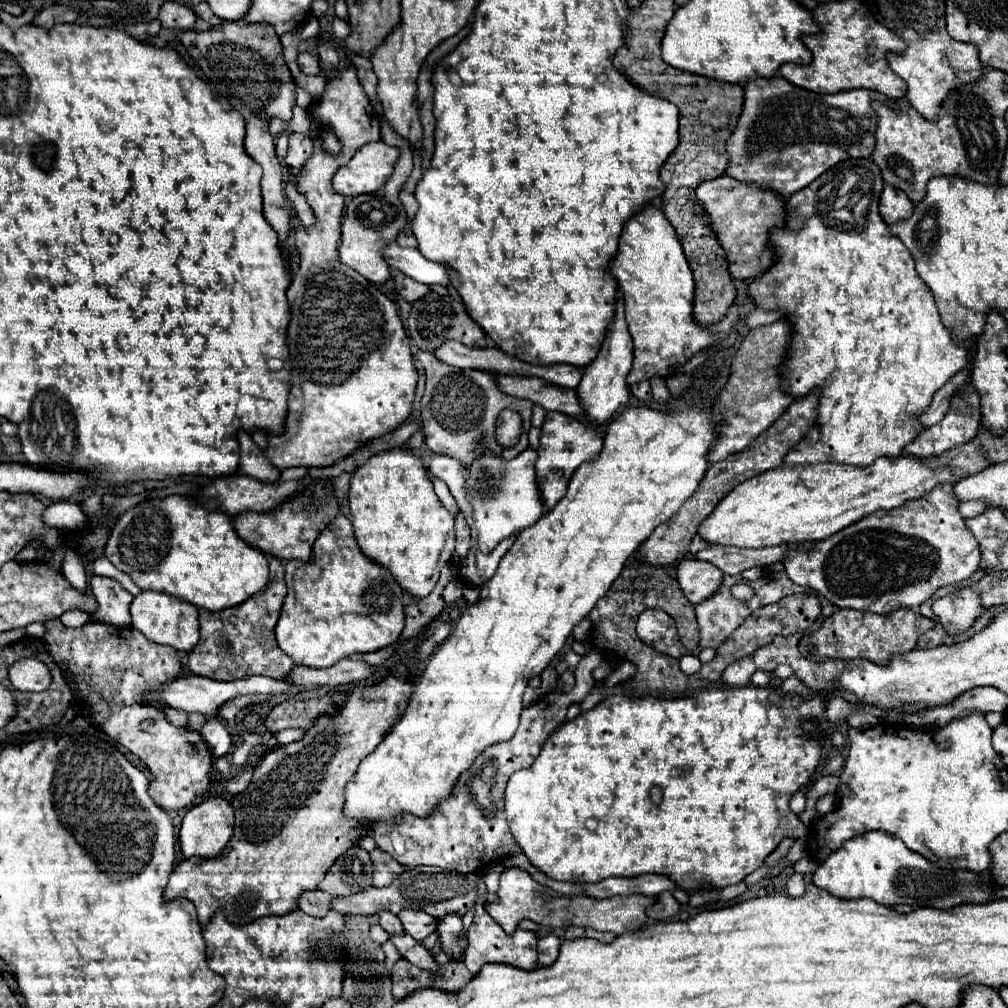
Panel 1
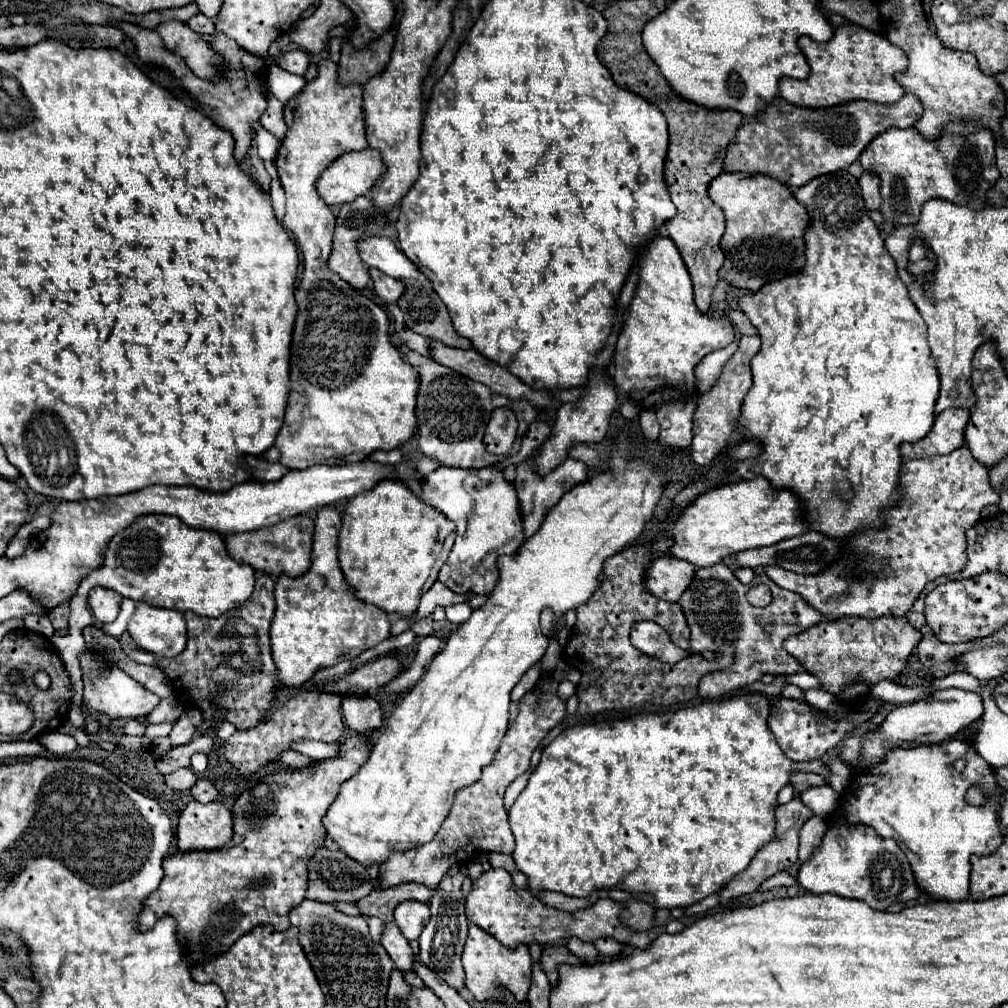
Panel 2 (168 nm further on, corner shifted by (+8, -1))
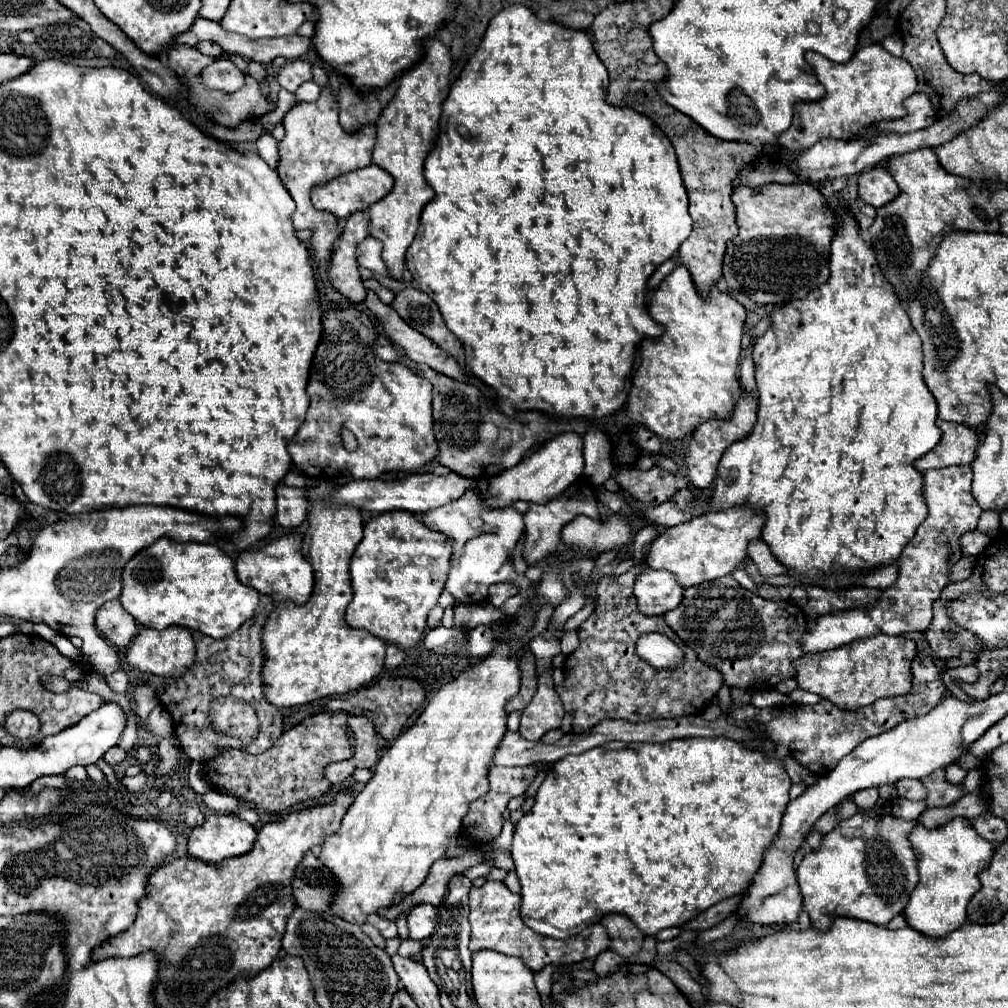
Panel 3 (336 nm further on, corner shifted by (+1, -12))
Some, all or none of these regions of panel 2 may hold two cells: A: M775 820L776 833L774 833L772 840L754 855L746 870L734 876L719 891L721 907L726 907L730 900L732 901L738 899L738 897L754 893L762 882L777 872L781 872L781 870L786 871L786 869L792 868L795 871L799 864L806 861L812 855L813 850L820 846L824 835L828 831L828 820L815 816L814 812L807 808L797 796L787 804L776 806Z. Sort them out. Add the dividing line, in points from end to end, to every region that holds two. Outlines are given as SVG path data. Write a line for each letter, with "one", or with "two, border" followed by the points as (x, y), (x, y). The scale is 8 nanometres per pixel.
A: two, border (814, 815), (801, 826), (798, 832), (798, 858), (792, 867)

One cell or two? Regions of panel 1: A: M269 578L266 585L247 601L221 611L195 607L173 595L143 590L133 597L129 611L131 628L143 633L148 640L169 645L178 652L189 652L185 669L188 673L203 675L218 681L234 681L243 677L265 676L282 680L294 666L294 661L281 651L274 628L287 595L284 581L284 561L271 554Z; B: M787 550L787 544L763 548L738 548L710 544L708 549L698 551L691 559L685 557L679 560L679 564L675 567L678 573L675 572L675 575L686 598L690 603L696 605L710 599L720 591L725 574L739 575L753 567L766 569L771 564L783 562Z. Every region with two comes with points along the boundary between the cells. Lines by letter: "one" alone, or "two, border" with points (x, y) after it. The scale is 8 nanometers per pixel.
A: two, border (199, 608), (198, 639), (189, 652)
B: two, border (694, 558), (711, 562), (725, 573)

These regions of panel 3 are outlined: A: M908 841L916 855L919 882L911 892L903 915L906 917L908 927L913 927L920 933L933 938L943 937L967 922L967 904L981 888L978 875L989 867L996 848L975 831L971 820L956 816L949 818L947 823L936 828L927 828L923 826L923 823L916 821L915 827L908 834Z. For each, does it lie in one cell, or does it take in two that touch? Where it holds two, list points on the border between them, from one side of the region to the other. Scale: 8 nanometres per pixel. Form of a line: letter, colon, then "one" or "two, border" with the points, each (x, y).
A: one

